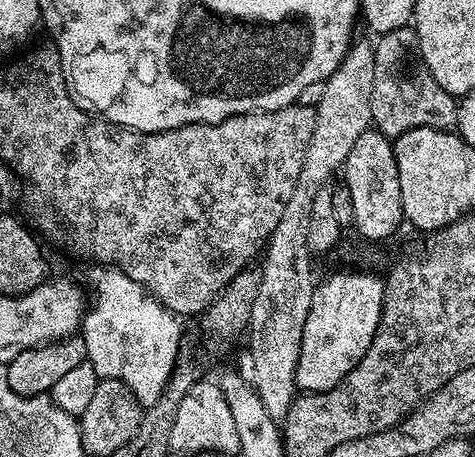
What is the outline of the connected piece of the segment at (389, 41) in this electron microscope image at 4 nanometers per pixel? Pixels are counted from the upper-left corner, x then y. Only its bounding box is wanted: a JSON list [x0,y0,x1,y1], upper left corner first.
[370,24,458,139]

